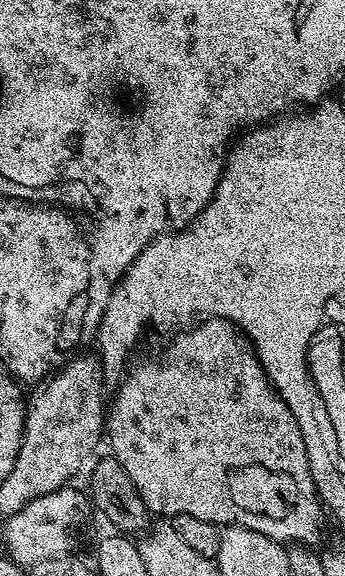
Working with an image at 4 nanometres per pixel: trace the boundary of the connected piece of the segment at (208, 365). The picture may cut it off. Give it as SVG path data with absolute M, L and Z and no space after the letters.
M204 317L175 336L176 338L164 348L163 359L160 362L139 362L136 366L134 363L124 373L117 386L119 391L112 402L110 399L109 409L105 414L105 438L106 441L111 441L110 453L121 464L121 468L125 468L126 475L136 485L136 490L148 511L167 520L177 516L197 516L197 520L209 520L220 528L244 526L253 532L261 532L261 536L269 536L275 542L314 547L314 542L323 534L325 510L321 505L319 493L315 490L315 481L309 468L309 456L305 452L305 440L301 436L301 428L293 412L289 412L281 396L271 387L267 373L259 363L259 357L247 341L247 335L229 320Z

